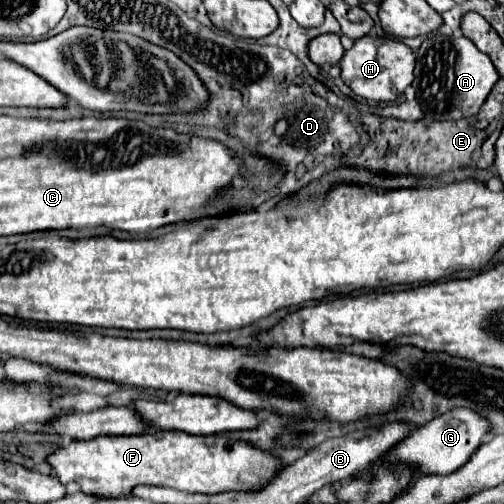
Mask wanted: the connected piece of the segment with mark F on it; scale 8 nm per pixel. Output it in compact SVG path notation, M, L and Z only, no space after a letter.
M154 431L144 435L120 435L120 437L94 437L88 441L72 441L68 447L58 449L48 455L48 463L54 475L66 483L78 483L84 493L104 493L106 495L128 495L136 485L152 487L172 487L186 493L220 493L220 491L240 491L240 489L260 489L268 477L276 475L282 467L278 457L272 453L262 453L244 441L226 439L220 435L190 435L184 431Z

